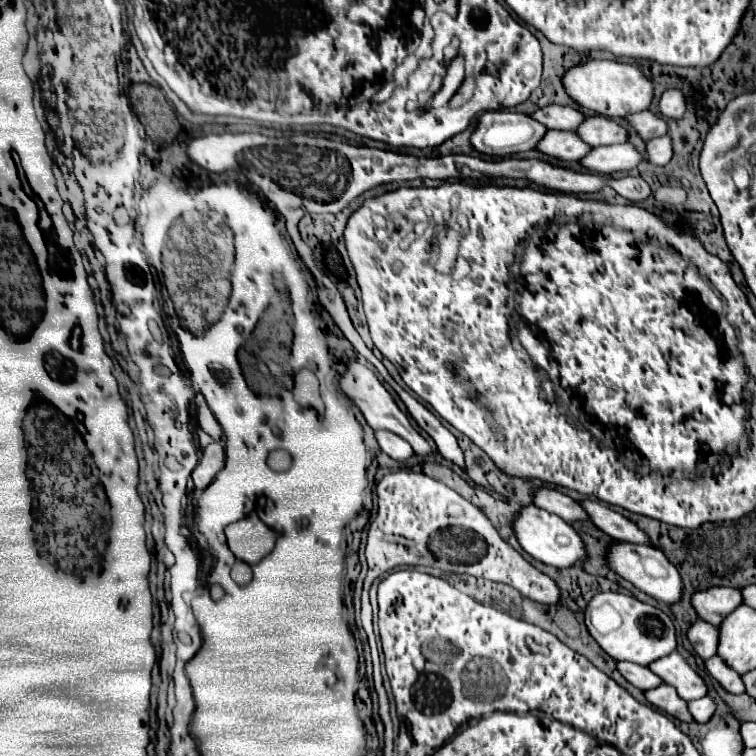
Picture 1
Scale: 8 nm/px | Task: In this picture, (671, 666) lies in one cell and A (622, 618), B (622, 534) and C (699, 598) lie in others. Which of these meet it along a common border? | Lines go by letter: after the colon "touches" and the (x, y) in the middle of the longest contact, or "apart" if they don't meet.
A: touches (660, 656)
B: apart
C: apart

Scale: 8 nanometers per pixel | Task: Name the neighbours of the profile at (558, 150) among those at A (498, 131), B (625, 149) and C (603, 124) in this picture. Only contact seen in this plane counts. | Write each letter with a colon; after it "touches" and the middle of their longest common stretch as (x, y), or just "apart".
A: touches (540, 138)
B: touches (585, 153)
C: touches (582, 140)

